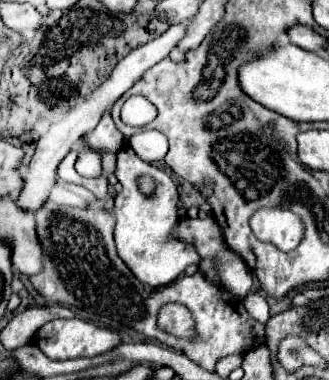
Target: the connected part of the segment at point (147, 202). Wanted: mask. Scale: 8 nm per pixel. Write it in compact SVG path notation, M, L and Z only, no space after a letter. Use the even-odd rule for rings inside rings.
M105 112L101 122L97 124L97 128L91 134L83 136L83 140L87 140L89 146L95 146L95 148L99 146L101 150L107 148L111 152L119 152L115 176L121 182L122 190L115 198L115 210L113 210L115 218L117 218L115 242L117 242L119 258L129 266L129 270L137 276L137 280L151 288L161 288L161 286L167 286L169 282L177 280L189 264L199 264L201 258L195 252L195 248L173 236L173 230L179 224L179 216L177 216L179 194L177 194L175 182L162 169L143 162L133 152L133 148L129 148L129 146L123 148L125 138L115 128L109 112ZM149 173L155 180L155 190L153 190L153 194L145 196L140 193L138 188L139 178L149 176Z

